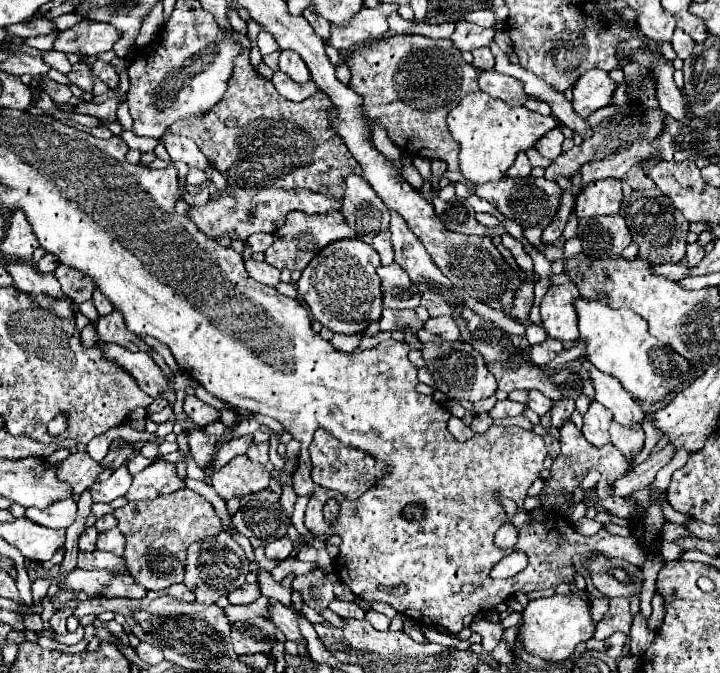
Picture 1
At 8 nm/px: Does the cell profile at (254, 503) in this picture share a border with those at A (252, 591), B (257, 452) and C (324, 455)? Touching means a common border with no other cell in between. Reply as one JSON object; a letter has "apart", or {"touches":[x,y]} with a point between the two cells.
{"A":"apart","B":"apart","C":"apart"}

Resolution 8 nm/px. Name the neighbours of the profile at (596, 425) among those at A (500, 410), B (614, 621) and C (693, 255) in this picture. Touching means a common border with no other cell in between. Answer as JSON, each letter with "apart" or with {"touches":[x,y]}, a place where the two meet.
{"A":"apart","B":"apart","C":"apart"}

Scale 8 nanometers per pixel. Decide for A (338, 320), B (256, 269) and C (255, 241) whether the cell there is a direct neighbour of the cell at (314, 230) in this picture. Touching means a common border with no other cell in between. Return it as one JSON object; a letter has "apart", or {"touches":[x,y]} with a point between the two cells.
{"A":{"touches":[325,246]},"B":{"touches":[271,265]},"C":{"touches":[270,244]}}

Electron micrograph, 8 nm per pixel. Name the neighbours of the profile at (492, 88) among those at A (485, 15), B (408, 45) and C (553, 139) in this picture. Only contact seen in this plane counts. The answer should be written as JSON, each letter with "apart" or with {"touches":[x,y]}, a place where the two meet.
{"A":"apart","B":{"touches":[478,80]},"C":"apart"}

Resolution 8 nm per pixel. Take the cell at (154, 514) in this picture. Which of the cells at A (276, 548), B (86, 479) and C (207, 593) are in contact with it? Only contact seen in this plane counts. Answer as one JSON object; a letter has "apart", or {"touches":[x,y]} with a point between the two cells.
{"A":"apart","B":"apart","C":{"touches":[191,544]}}

